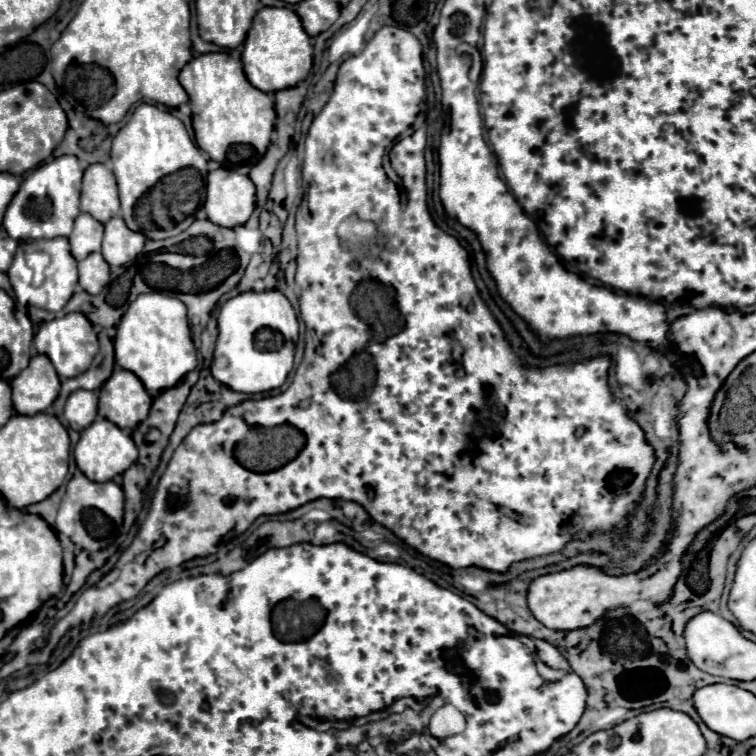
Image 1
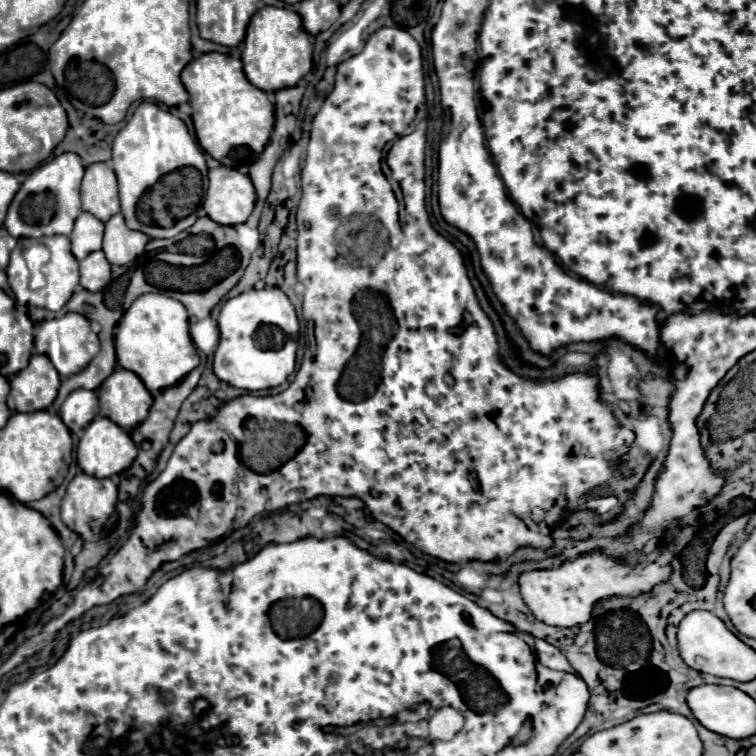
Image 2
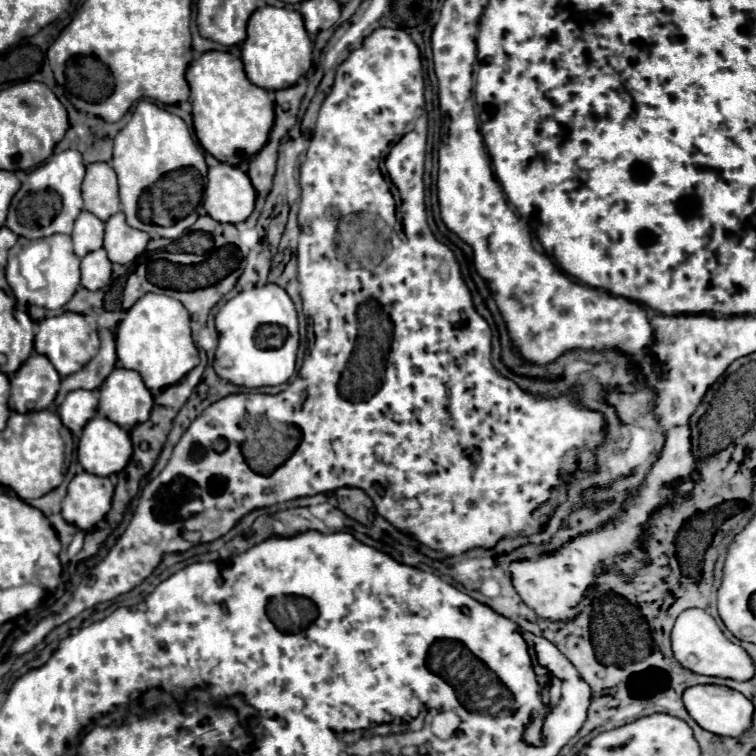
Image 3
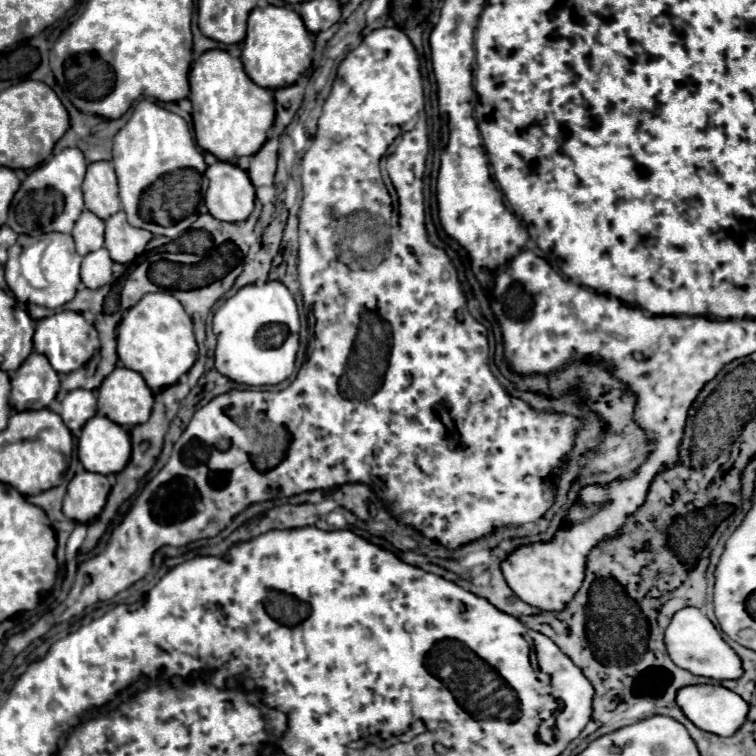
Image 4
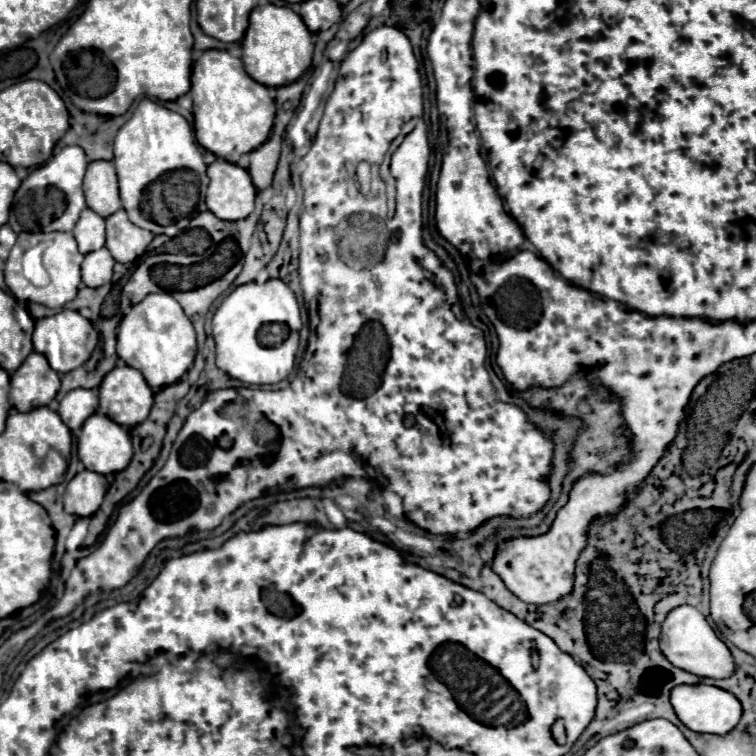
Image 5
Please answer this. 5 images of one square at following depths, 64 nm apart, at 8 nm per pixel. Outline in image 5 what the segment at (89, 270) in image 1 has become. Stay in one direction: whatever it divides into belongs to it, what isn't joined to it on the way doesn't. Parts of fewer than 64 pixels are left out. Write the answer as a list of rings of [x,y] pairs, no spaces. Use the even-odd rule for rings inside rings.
[[[106,248],[90,252],[82,262],[82,282],[90,288],[98,288],[112,282],[112,254]]]

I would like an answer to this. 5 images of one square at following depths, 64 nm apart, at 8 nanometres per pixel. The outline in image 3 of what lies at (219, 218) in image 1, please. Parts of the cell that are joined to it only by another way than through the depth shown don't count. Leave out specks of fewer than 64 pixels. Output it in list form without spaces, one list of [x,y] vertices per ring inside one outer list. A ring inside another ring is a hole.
[[[218,164],[208,170],[204,208],[218,222],[244,222],[254,210],[256,190],[250,178],[236,166]]]

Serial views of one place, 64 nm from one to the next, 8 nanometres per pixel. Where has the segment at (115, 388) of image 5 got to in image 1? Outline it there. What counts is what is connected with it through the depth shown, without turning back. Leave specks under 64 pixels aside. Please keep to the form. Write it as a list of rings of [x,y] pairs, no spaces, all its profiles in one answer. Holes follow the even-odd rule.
[[[116,368],[100,388],[98,414],[106,420],[112,420],[122,430],[136,428],[142,420],[146,420],[150,404],[152,398],[140,384],[138,376],[128,370]]]

